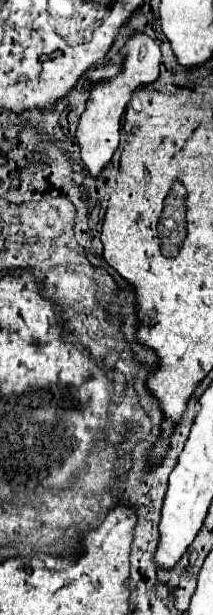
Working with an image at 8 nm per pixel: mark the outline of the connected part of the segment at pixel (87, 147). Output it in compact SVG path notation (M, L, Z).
M136 31L132 33L132 37L124 43L122 47L122 67L118 71L116 77L110 79L102 79L98 83L94 83L90 95L88 95L88 103L86 103L86 111L80 117L78 123L78 143L82 147L82 161L88 169L90 175L98 177L102 167L110 161L112 153L118 147L120 141L120 119L126 111L126 105L130 101L130 95L136 87L140 85L150 85L158 79L158 67L160 67L160 47L154 39L150 39L148 35Z

